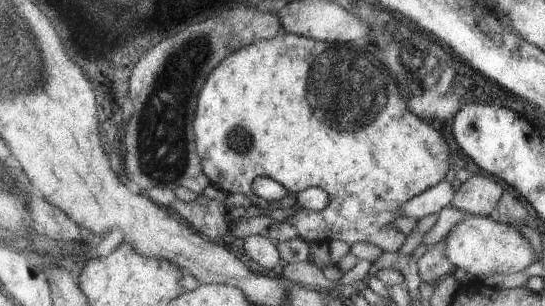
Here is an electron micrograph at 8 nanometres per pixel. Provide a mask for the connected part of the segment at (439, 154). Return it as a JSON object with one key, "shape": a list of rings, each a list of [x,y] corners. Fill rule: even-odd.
{"shape":[[[280,32],[274,38],[253,42],[235,53],[227,56],[207,78],[197,102],[195,133],[197,136],[197,151],[205,173],[210,177],[211,184],[226,193],[240,192],[252,200],[252,204],[259,208],[272,212],[273,210],[289,208],[292,214],[287,218],[299,230],[300,236],[309,244],[311,242],[323,243],[332,240],[342,240],[347,244],[356,242],[368,242],[384,251],[398,252],[400,246],[406,242],[406,234],[396,230],[392,224],[401,216],[403,206],[412,198],[422,194],[431,186],[436,186],[446,178],[446,172],[451,167],[452,160],[449,157],[448,142],[436,127],[416,113],[411,111],[404,95],[400,92],[399,82],[391,72],[391,67],[381,59],[376,61],[370,52],[361,45],[354,43],[333,43],[319,41],[299,34]],[[258,177],[270,177],[283,184],[290,194],[282,200],[268,202],[254,192],[252,182]],[[318,186],[324,190],[330,198],[330,205],[322,210],[306,210],[298,205],[296,194]]]}

